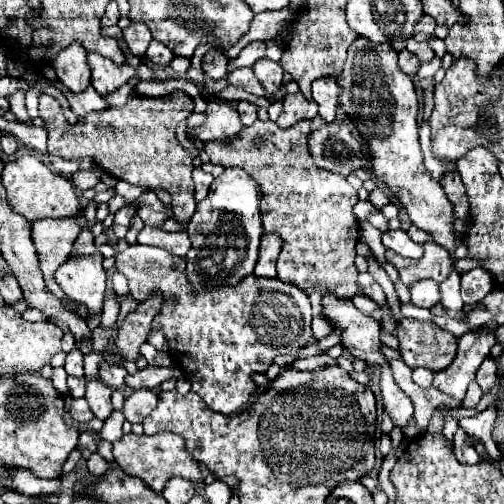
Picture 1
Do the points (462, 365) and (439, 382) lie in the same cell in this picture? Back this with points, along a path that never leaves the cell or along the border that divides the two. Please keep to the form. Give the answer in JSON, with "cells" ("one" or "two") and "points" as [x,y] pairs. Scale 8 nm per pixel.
{"cells":"one","points":[[456,383]]}

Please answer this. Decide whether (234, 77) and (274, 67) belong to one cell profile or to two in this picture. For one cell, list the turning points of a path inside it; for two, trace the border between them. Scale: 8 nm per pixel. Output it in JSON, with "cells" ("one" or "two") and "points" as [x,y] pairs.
{"cells":"two","points":[[252,67],[253,72],[255,72],[255,76],[257,76],[257,78],[261,81],[262,87],[265,87],[265,97]]}

